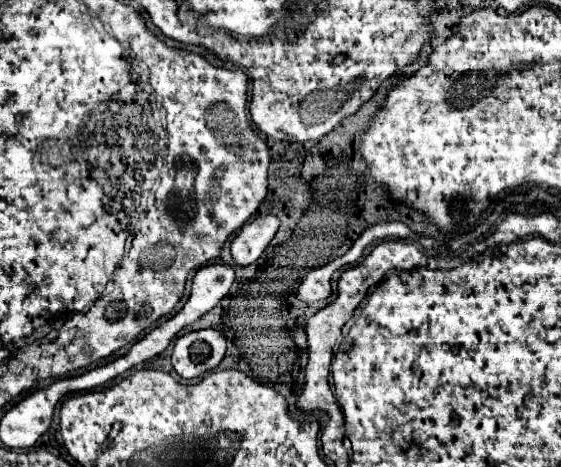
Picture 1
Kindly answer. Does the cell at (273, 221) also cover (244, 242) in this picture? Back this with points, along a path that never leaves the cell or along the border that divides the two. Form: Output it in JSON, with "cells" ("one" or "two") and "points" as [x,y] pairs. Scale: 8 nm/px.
{"cells":"one","points":[[255,224]]}

